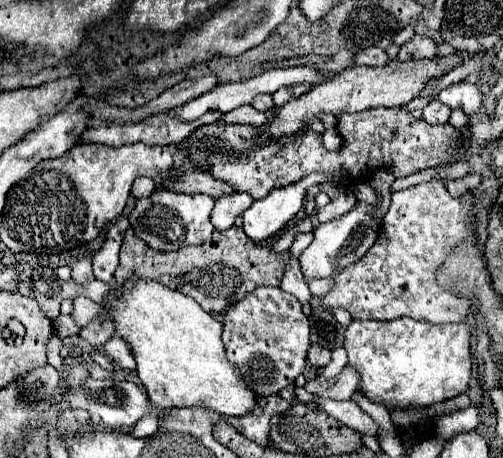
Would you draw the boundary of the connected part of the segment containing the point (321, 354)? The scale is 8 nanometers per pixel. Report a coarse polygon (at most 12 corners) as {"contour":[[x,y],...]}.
{"contour":[[318,344],[308,348],[308,362],[322,368],[330,362],[330,350]]}

